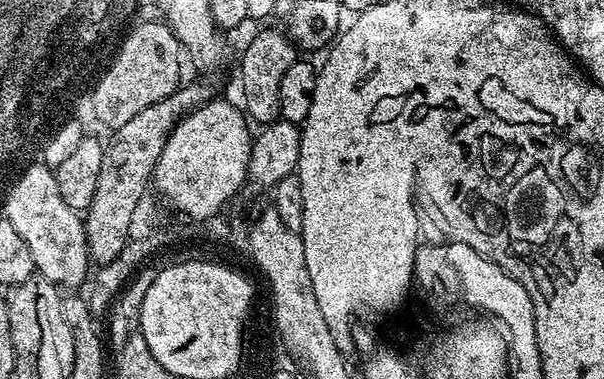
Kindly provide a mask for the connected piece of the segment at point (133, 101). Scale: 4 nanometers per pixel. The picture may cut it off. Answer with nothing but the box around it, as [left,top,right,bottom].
[93,20,184,130]

